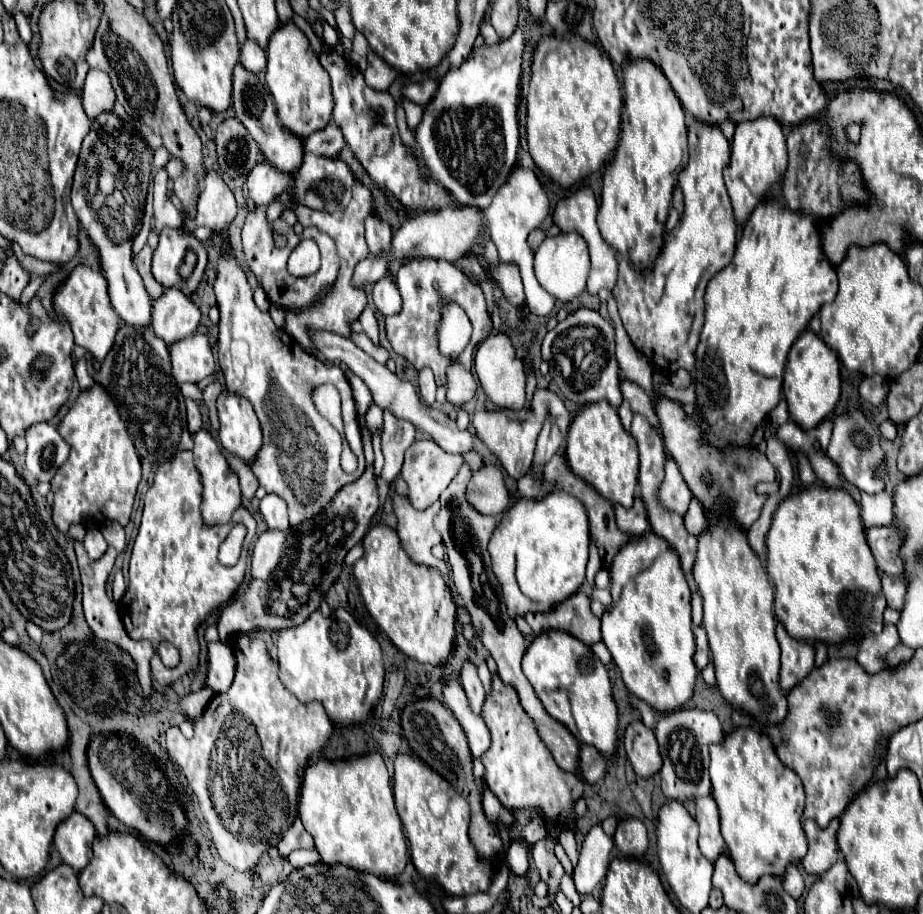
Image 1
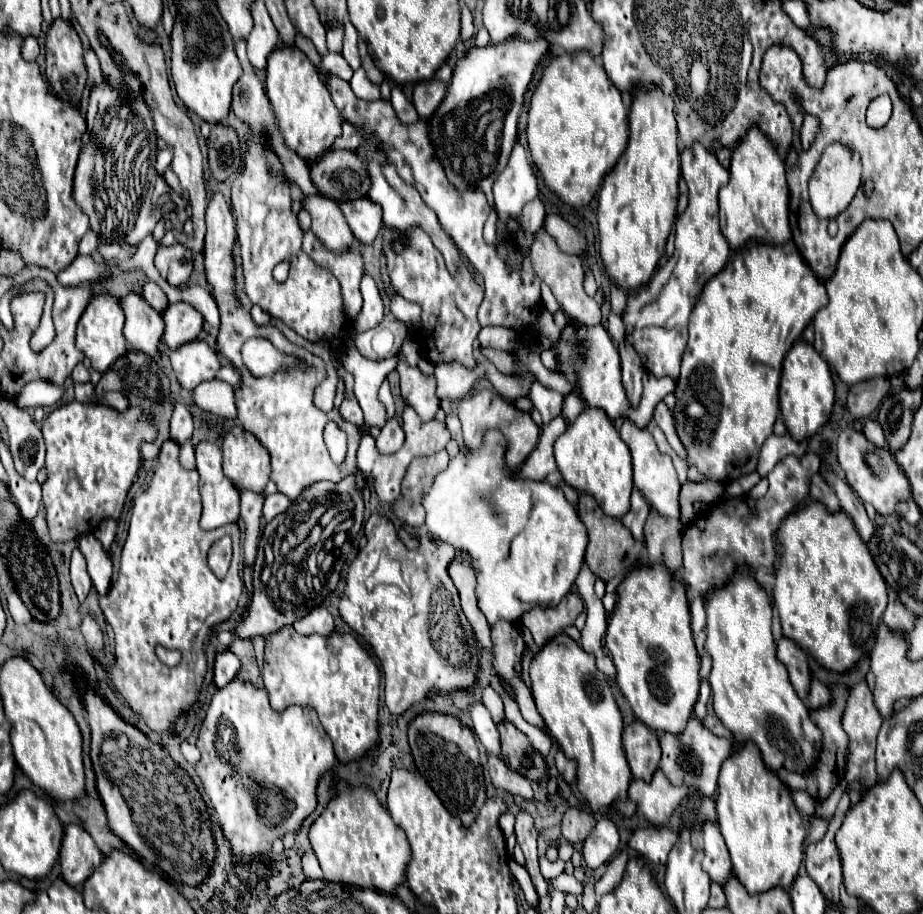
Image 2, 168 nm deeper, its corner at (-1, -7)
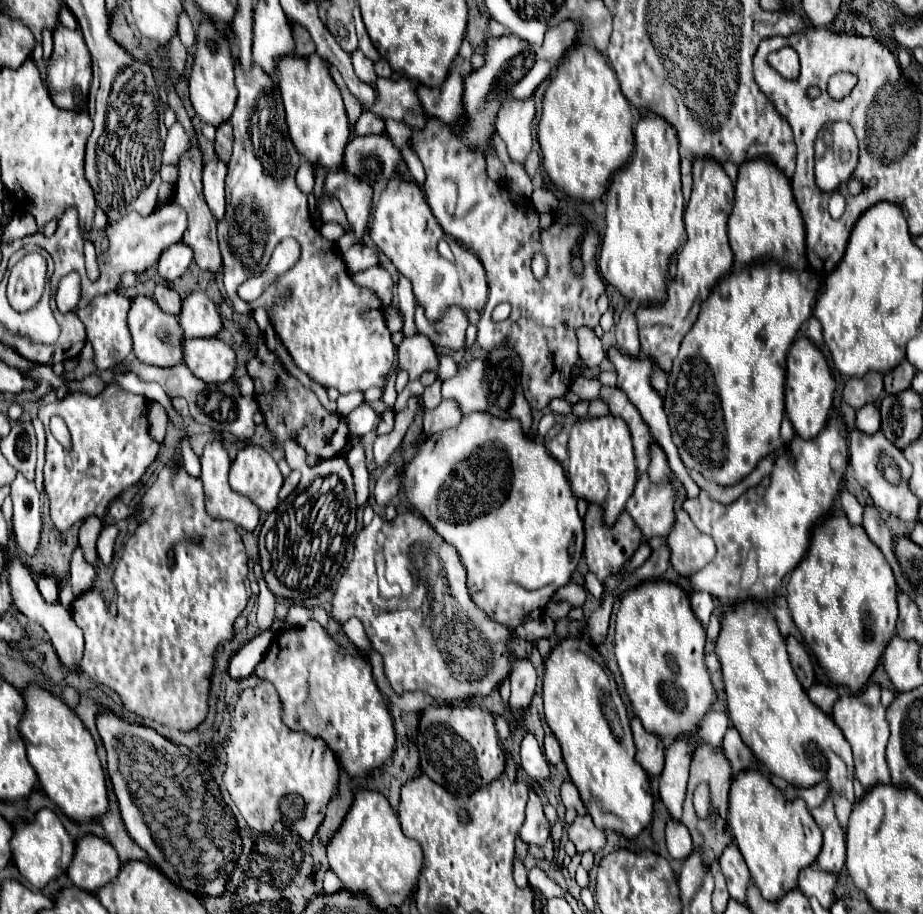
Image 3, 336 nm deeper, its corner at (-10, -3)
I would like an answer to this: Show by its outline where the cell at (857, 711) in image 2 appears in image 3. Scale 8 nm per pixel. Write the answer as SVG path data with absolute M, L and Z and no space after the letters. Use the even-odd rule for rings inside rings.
M866 687L862 693L840 697L834 705L832 719L852 745L856 779L862 783L862 787L870 789L878 783L890 783L890 771L884 757L884 747L888 741L888 723L886 723L886 709L880 703L880 687Z

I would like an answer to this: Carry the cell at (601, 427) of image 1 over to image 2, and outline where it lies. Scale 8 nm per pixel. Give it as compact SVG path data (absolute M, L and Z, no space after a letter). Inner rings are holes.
M587 407L577 421L567 427L555 443L555 459L563 479L577 491L597 497L597 503L605 513L609 513L609 517L619 519L629 511L633 489L631 451L603 409Z

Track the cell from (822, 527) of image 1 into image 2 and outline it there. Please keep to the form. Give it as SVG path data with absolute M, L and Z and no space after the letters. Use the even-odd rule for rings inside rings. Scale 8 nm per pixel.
M809 501L785 517L777 529L777 553L781 563L775 571L777 583L773 589L773 603L785 637L793 639L805 653L831 671L841 673L851 669L861 655L869 653L873 647L879 619L887 607L887 585L853 521L843 511L831 513L823 503Z

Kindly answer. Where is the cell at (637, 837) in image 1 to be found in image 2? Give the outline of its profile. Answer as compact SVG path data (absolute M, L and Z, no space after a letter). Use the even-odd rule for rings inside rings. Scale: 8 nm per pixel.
M599 813L597 817L597 827L589 839L583 843L583 857L587 867L597 869L605 861L611 861L619 853L619 831L613 821L603 819Z

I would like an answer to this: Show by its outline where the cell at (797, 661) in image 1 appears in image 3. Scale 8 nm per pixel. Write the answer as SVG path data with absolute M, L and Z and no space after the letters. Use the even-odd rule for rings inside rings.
M786 637L786 649L788 649L788 655L790 655L790 661L792 661L798 681L802 683L804 691L808 691L814 685L814 669L812 669L810 655L794 637Z

